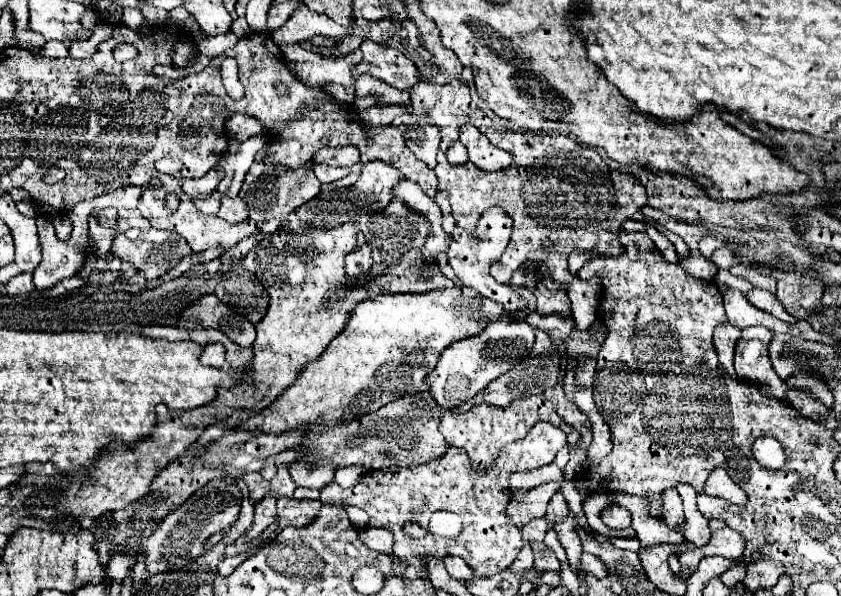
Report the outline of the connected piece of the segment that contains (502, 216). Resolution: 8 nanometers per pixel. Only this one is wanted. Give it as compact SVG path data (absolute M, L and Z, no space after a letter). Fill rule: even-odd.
M487 208L487 212L483 212L479 220L479 226L475 228L475 236L471 236L471 232L463 232L463 228L455 228L447 254L449 254L449 264L459 276L463 286L469 286L479 294L483 294L485 298L499 302L505 308L505 312L515 312L515 310L527 308L527 302L519 294L515 294L509 288L509 284L499 284L489 274L489 266L495 260L499 260L505 246L509 244L509 238L511 238L511 218L501 208ZM501 228L505 228L505 234Z

